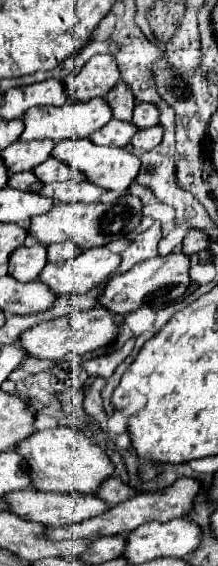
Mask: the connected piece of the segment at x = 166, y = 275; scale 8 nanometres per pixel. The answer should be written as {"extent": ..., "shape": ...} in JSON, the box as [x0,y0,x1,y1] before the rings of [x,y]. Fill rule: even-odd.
{"extent":[99,254,191,314],"shape":[[[167,254],[167,256],[155,256],[149,258],[147,262],[139,262],[139,266],[133,266],[125,274],[115,274],[109,282],[105,292],[99,298],[99,304],[109,308],[111,312],[117,314],[127,314],[133,310],[139,310],[141,306],[149,306],[153,310],[163,308],[167,302],[179,298],[185,294],[185,290],[191,284],[189,278],[189,268],[191,268],[191,256],[185,254]]]}

